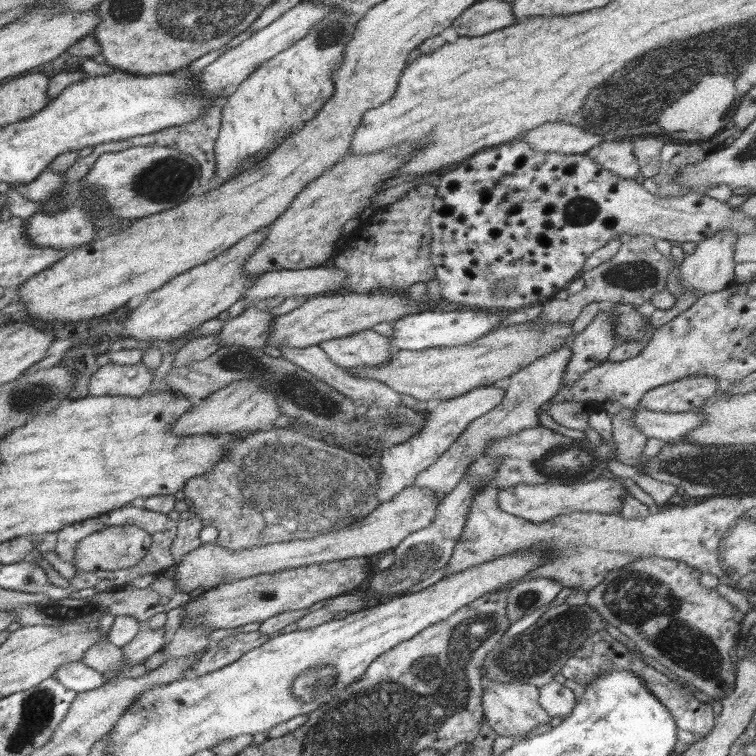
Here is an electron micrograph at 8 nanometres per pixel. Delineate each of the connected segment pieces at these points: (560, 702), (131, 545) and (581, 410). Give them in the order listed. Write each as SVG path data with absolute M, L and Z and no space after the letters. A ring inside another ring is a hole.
M553 680L539 688L539 703L550 716L564 720L570 716L577 702L572 690Z
M110 526L88 535L79 542L75 550L74 565L81 571L120 570L136 566L148 552L152 536L133 526Z
M566 401L561 403L544 403L541 406L556 424L560 426L566 426L566 428L572 428L572 430L586 430L590 428L588 424L589 410L585 405L585 402L572 402Z

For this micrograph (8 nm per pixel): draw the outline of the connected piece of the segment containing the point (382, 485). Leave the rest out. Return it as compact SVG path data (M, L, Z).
M494 385L478 387L456 398L442 400L419 401L414 397L401 395L404 404L408 404L408 406L419 404L419 406L428 410L429 415L424 426L412 438L409 438L406 442L383 449L380 459L382 470L377 473L376 498L378 498L378 504L384 504L384 502L392 500L404 488L413 486L418 474L428 466L432 466L473 420L480 418L497 404L500 404L504 395L505 390Z

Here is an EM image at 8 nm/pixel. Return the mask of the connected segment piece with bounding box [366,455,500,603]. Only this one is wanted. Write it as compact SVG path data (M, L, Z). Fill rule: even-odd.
M482 455L476 459L476 462L468 469L468 474L436 507L436 517L434 517L432 525L406 537L392 550L395 556L392 566L370 576L370 586L366 591L366 598L379 603L405 594L413 585L430 578L435 570L447 564L453 555L454 547L460 535L462 535L470 503L472 503L474 495L478 493L478 489L482 487L482 479L493 481L498 465L500 465L500 462L496 462L494 458L488 458L488 456Z

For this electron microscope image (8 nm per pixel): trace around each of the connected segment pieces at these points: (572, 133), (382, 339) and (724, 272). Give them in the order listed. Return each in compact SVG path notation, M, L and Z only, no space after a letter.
M547 122L529 130L521 140L526 141L534 150L585 154L593 146L600 144L603 138L573 124Z
M371 328L342 338L326 340L318 346L336 366L345 369L382 366L399 351L390 344L388 337Z
M725 228L714 236L701 240L694 254L684 257L679 266L679 283L683 287L683 292L686 288L693 288L693 290L701 290L704 294L715 293L732 283L736 278L734 252L737 238L737 232Z

